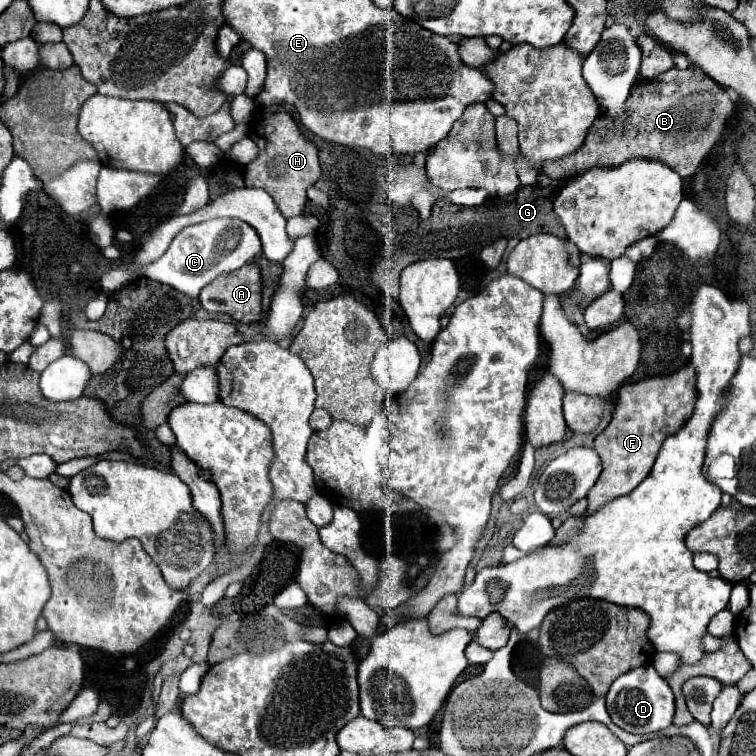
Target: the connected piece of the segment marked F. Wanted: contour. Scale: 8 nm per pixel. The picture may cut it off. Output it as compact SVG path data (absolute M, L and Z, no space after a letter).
M688 364L670 376L654 376L636 384L626 384L618 392L618 404L608 428L596 436L594 450L602 460L602 474L588 494L588 514L600 506L634 490L652 470L656 454L666 436L678 432L694 410L694 368Z

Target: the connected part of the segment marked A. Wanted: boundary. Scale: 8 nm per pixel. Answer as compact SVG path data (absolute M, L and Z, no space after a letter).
M246 264L232 274L216 278L200 294L208 312L228 314L238 322L252 324L262 318L262 278L256 264Z

